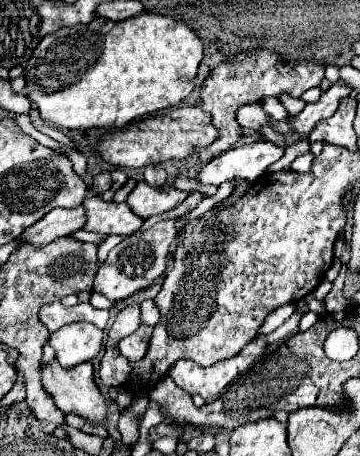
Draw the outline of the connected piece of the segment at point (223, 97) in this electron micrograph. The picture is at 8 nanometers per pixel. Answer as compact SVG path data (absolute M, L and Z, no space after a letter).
M255 50L247 54L237 54L229 62L221 62L217 68L213 68L205 80L201 98L203 98L203 110L213 116L213 124L219 128L219 140L209 146L197 150L201 164L207 160L213 160L221 152L227 151L242 137L240 126L236 120L236 112L239 106L261 102L265 96L279 96L283 92L299 98L305 90L319 86L323 80L325 66L319 62L281 62L281 56L269 50Z

